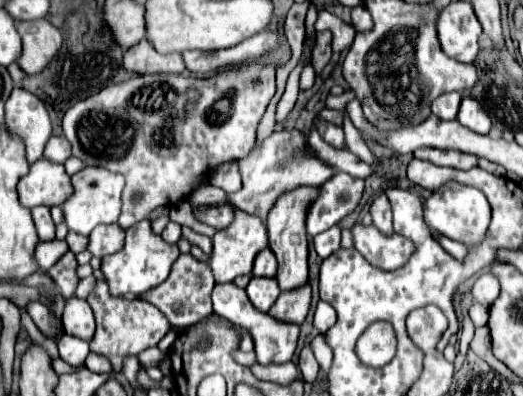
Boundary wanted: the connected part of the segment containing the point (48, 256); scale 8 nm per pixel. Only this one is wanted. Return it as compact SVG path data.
M48 241L48 243L38 243L38 249L36 249L36 261L38 265L48 271L52 265L56 265L56 261L68 251L68 243L66 241Z

